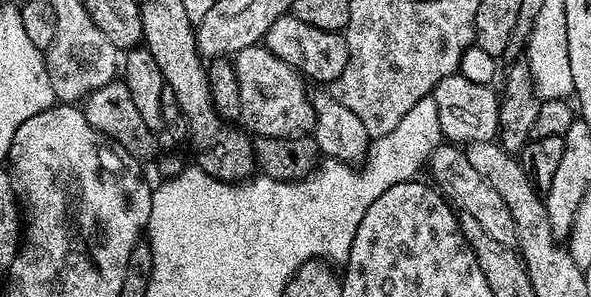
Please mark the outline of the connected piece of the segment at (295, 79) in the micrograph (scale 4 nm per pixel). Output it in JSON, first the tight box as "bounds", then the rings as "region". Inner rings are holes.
{"bounds":[234,44,316,138],"region":[[[255,44],[237,53],[234,56],[234,63],[238,74],[238,94],[242,101],[240,120],[243,127],[253,137],[294,138],[295,136],[309,135],[315,129],[316,111],[312,105],[312,98],[309,89],[304,89],[305,81],[295,68],[291,68],[289,64],[282,62],[272,51],[260,44]]]}

